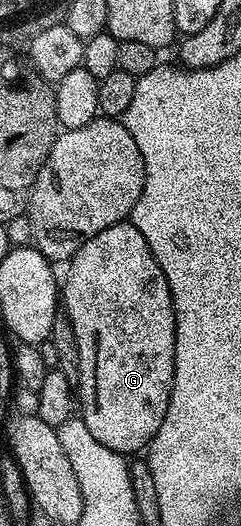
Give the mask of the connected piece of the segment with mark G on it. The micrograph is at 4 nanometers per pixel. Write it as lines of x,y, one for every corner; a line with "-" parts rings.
128,221
84,241
67,267
60,303
76,333
77,414
100,445
127,457
137,456
156,437
172,393
176,345
168,281
140,229

